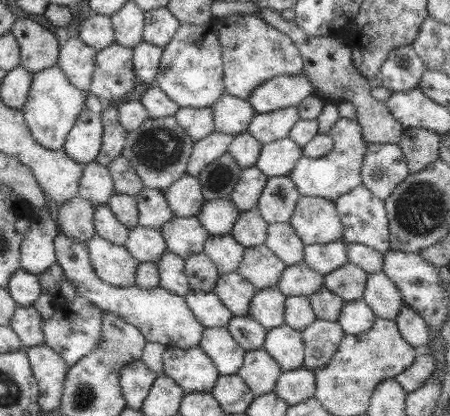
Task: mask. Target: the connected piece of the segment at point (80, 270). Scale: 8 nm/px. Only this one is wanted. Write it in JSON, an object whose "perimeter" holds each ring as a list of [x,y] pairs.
{"perimeter":[[[59,230],[59,236],[55,238],[55,249],[57,262],[63,266],[67,277],[71,279],[76,287],[78,296],[90,299],[96,303],[104,312],[116,314],[126,322],[139,328],[146,336],[147,342],[158,342],[171,348],[195,348],[200,347],[204,339],[204,326],[192,314],[188,307],[187,299],[179,294],[162,287],[146,289],[137,284],[128,288],[108,284],[101,279],[92,266],[91,255],[87,243],[77,241],[69,237],[65,232]]]}

